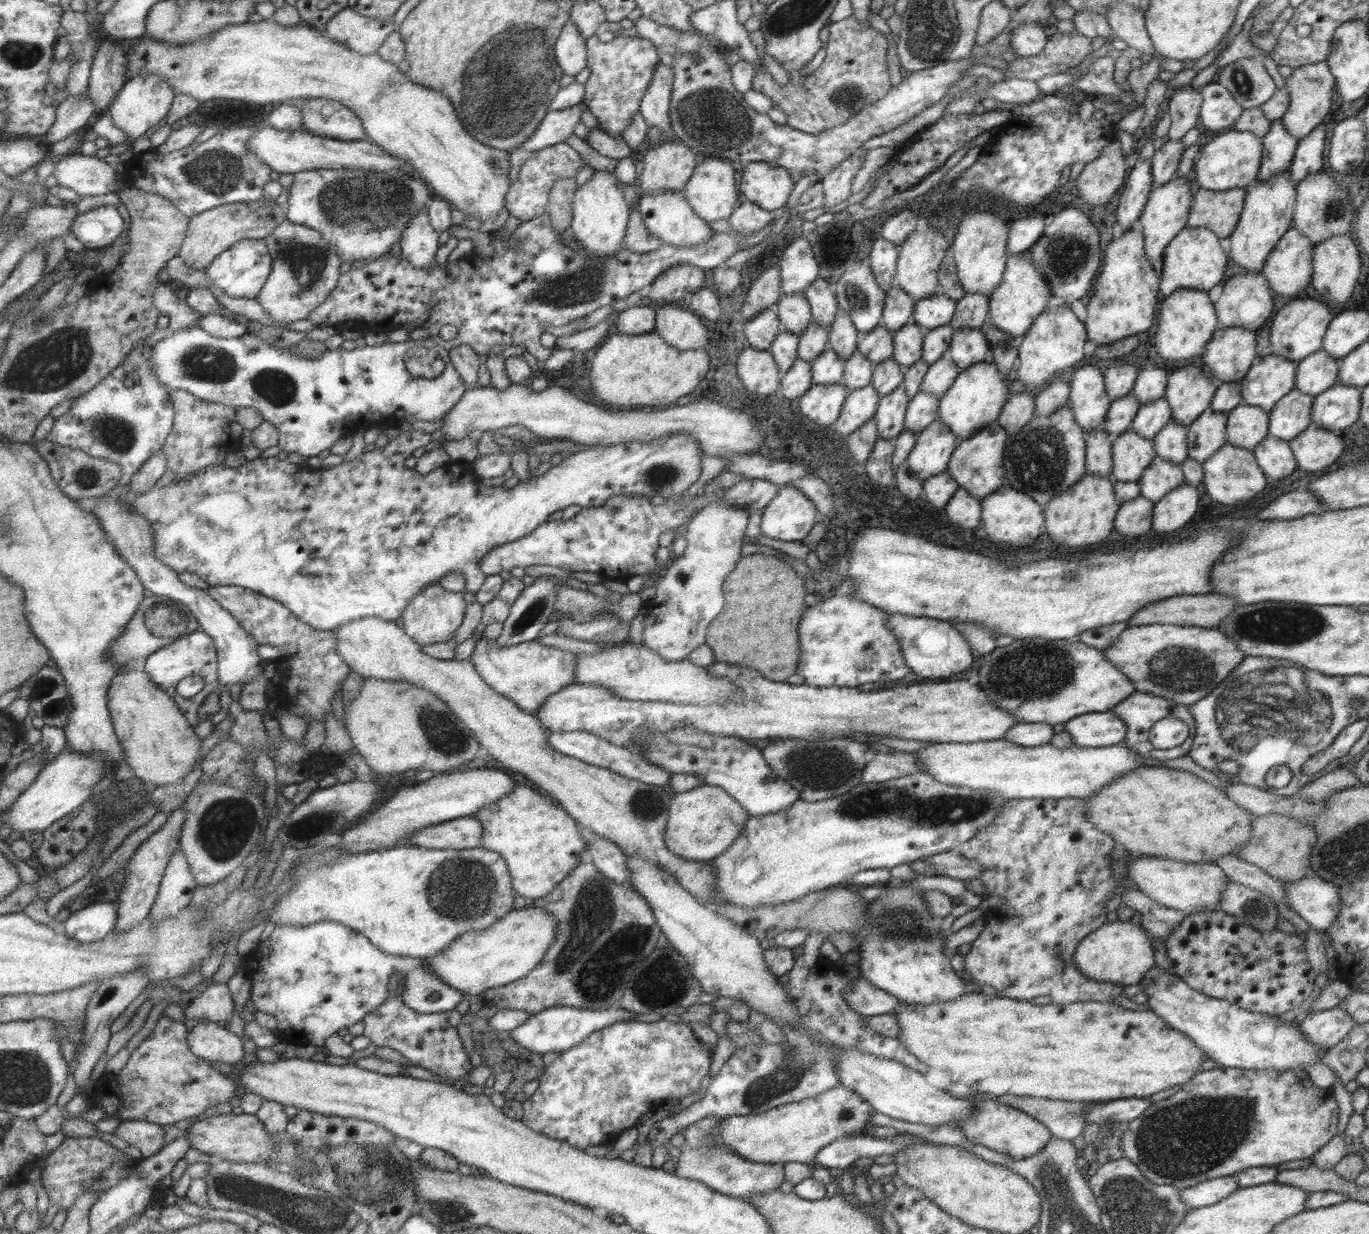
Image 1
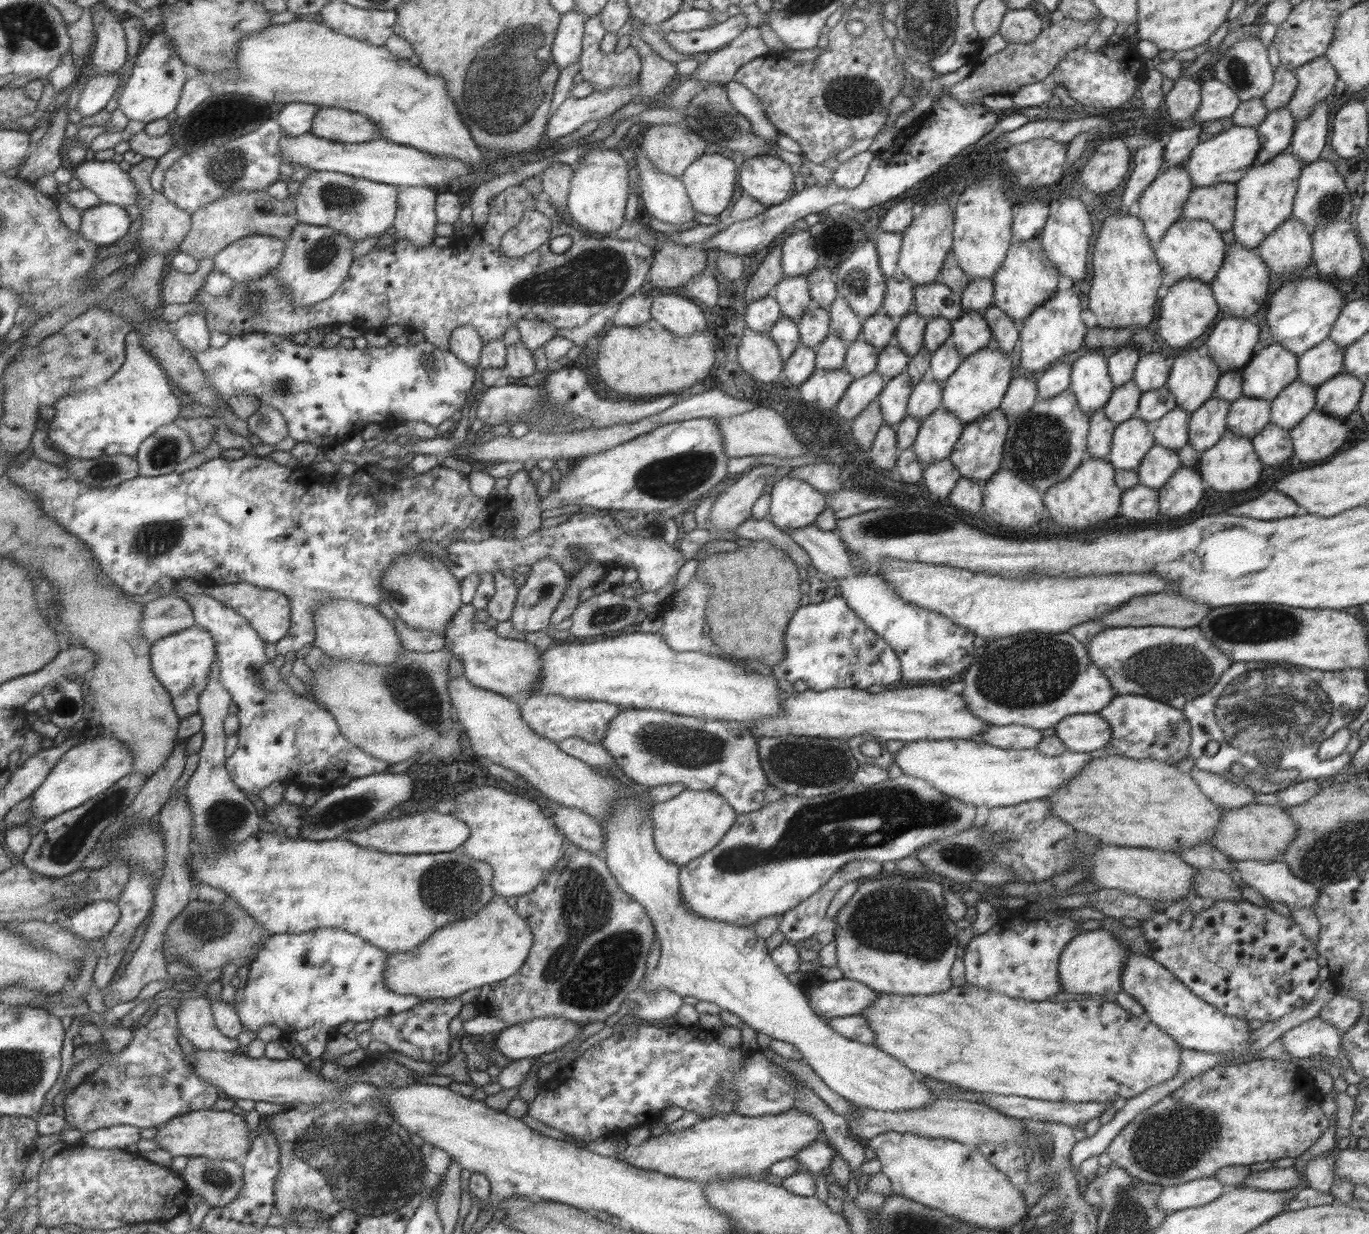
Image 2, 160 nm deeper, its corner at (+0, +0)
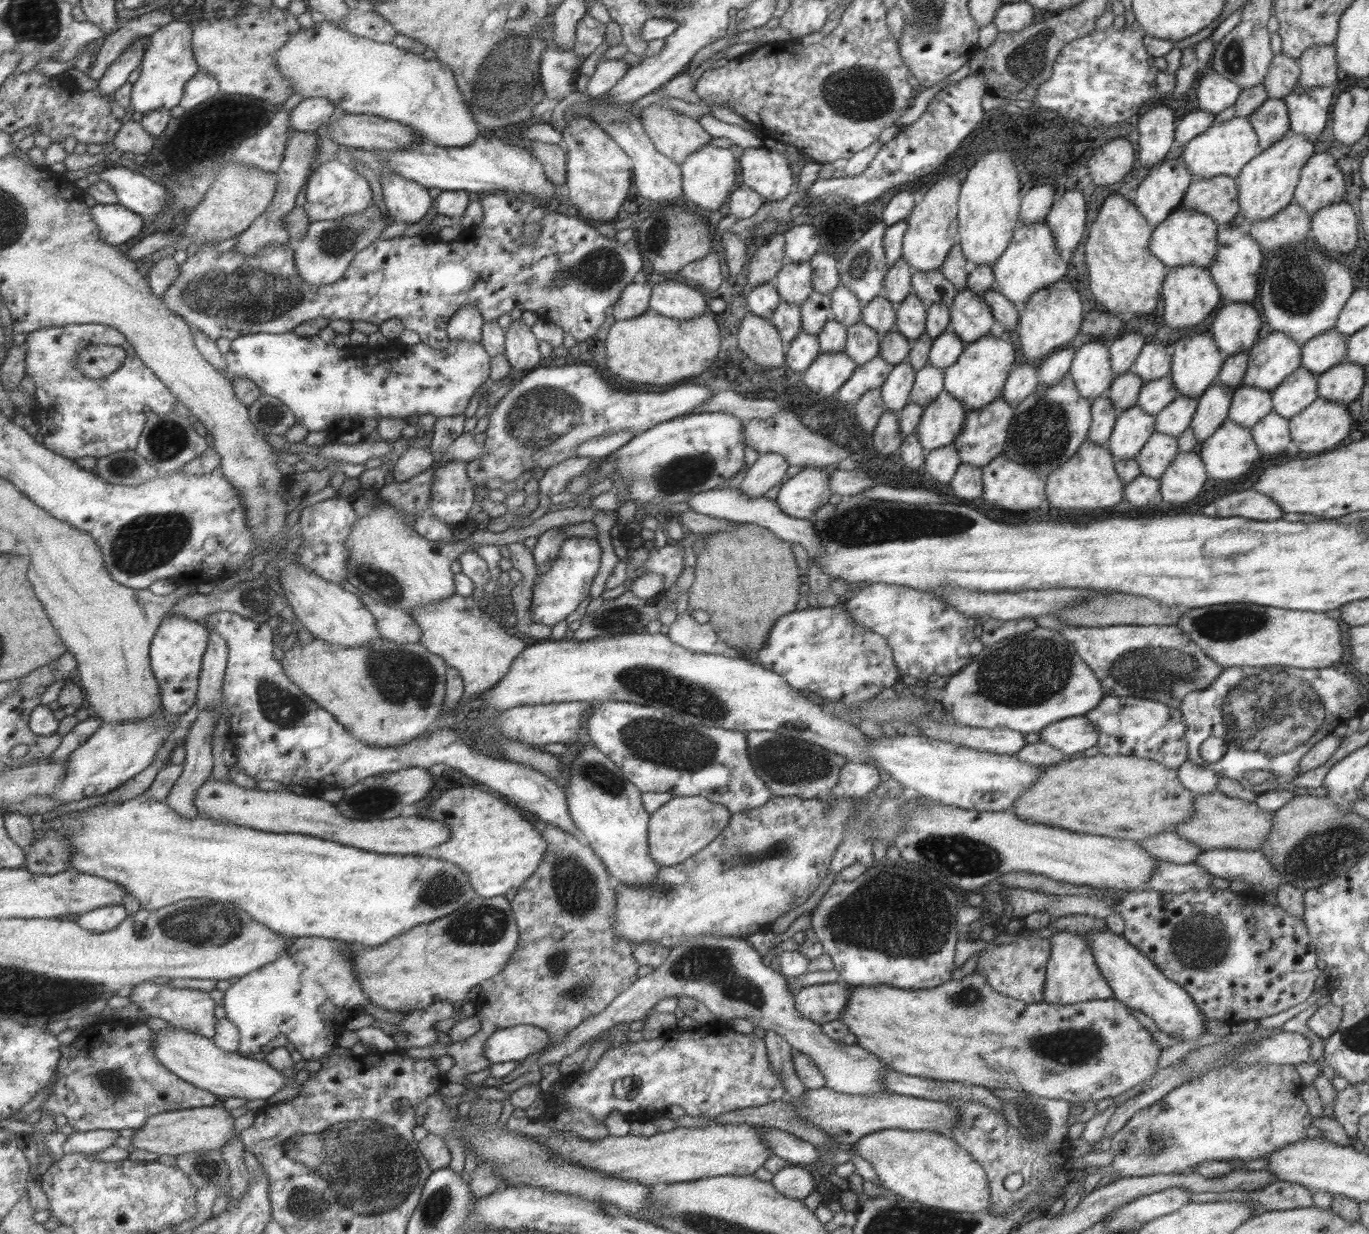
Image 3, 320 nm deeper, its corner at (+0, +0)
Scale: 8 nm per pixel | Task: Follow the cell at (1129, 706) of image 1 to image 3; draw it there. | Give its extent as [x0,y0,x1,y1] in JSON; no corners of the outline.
[1084,695,1187,770]

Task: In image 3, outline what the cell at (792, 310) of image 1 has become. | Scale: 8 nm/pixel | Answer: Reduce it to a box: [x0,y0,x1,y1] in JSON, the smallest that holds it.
[774,259,812,306]

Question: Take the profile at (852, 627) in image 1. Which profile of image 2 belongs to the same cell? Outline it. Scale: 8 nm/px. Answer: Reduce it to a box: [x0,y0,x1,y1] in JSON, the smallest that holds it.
[771,593,902,692]

